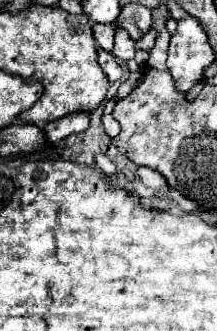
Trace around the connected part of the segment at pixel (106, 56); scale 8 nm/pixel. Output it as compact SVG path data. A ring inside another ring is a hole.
M99 47L97 53L99 53L99 65L103 67L103 71L105 71L105 75L109 77L109 81L115 83L115 81L121 77L121 65L117 63L117 59L115 59L111 53L103 51L101 47Z

